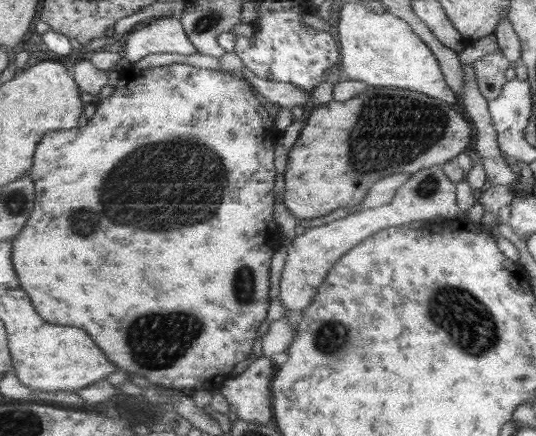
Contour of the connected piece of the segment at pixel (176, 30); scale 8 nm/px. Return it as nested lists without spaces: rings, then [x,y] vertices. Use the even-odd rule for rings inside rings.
[[[180,16],[148,21],[139,31],[130,33],[124,45],[124,57],[132,65],[150,54],[198,54],[187,36]]]

